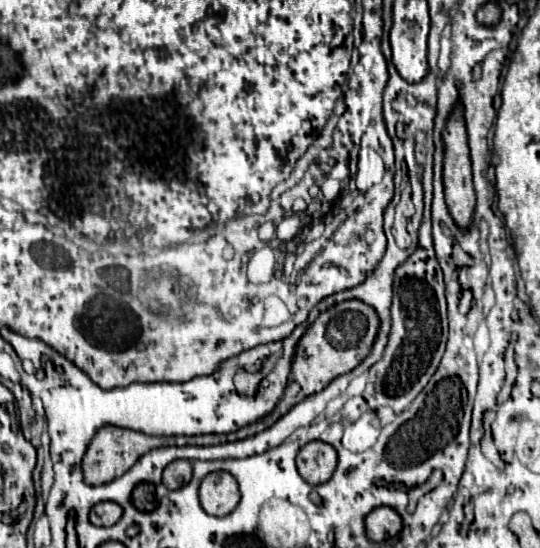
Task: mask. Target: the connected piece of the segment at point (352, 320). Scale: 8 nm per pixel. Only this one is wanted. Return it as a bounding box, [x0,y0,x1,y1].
[186,300,380,446]

